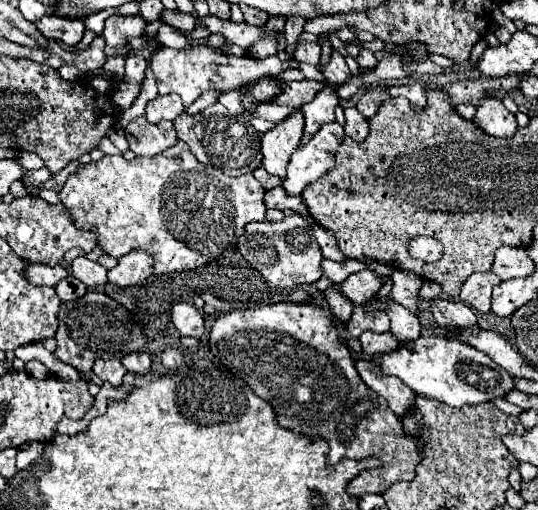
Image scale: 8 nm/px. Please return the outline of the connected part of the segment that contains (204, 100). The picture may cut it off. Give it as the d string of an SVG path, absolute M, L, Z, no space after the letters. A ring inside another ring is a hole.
M207 91L203 93L193 104L191 104L185 111L188 114L196 114L203 111L206 107L211 106L217 102L220 94L215 91Z

